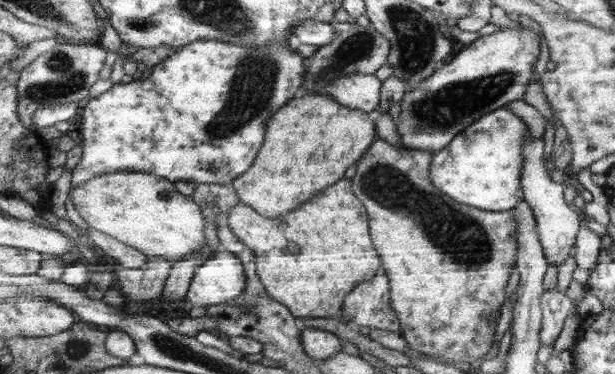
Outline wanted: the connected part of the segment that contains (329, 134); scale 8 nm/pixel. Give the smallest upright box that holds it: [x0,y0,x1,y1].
[232,92,377,218]

